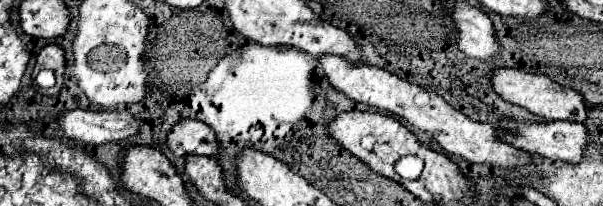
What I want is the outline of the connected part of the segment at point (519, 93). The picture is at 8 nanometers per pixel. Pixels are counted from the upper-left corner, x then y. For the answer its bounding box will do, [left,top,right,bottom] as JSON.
[491,69,587,123]

